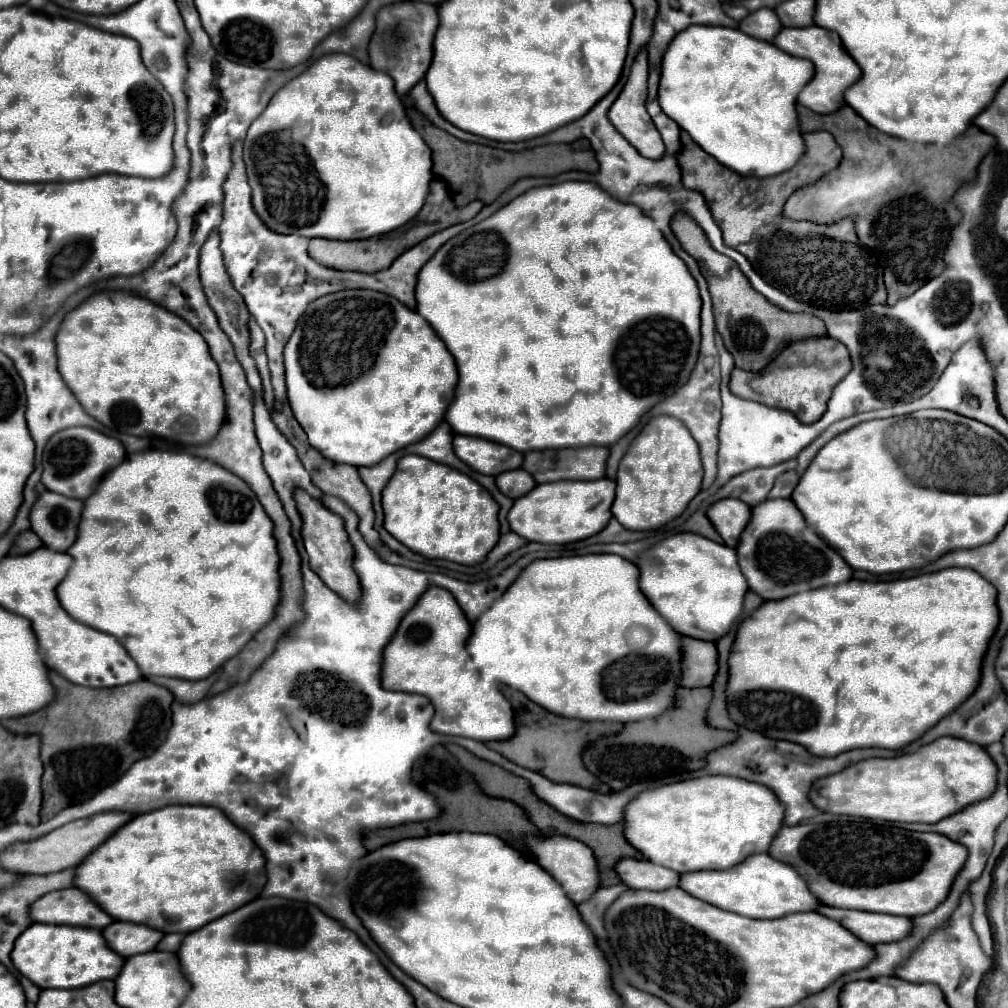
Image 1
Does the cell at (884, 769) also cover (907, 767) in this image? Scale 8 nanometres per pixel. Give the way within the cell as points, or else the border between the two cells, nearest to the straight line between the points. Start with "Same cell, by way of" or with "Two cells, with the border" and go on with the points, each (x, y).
Same cell, by way of (895, 765)

